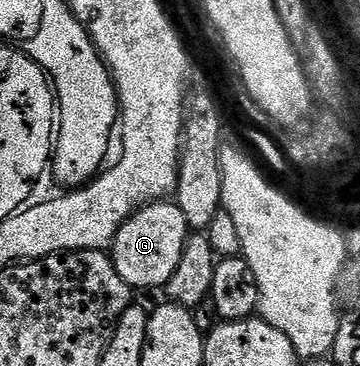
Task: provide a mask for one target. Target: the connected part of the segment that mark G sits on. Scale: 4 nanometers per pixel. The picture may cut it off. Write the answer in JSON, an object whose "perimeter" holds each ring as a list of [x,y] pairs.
{"perimeter":[[[167,199],[156,201],[136,210],[121,226],[109,246],[109,256],[121,279],[125,279],[125,283],[131,286],[132,290],[162,290],[169,283],[169,279],[173,279],[177,263],[181,263],[188,236],[189,228],[181,207]]]}

